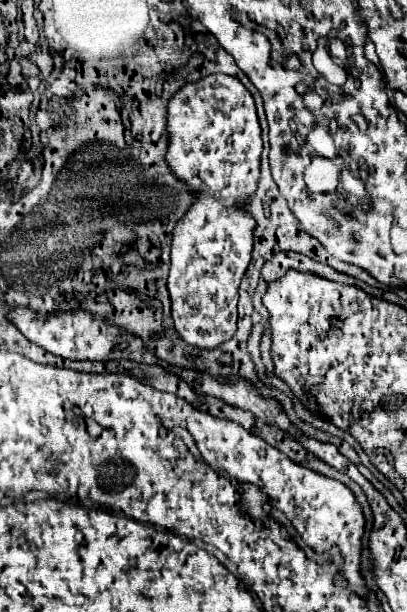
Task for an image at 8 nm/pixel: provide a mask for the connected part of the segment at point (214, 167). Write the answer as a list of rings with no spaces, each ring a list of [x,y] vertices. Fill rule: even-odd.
[[[210,74],[200,78],[196,84],[186,84],[174,94],[172,100],[168,100],[166,130],[166,162],[174,176],[192,190],[192,196],[196,196],[190,210],[176,222],[172,232],[172,266],[168,276],[172,320],[176,332],[186,344],[212,350],[236,334],[238,286],[250,264],[250,254],[254,248],[256,220],[244,208],[256,194],[260,180],[262,138],[254,98],[234,76]]]

